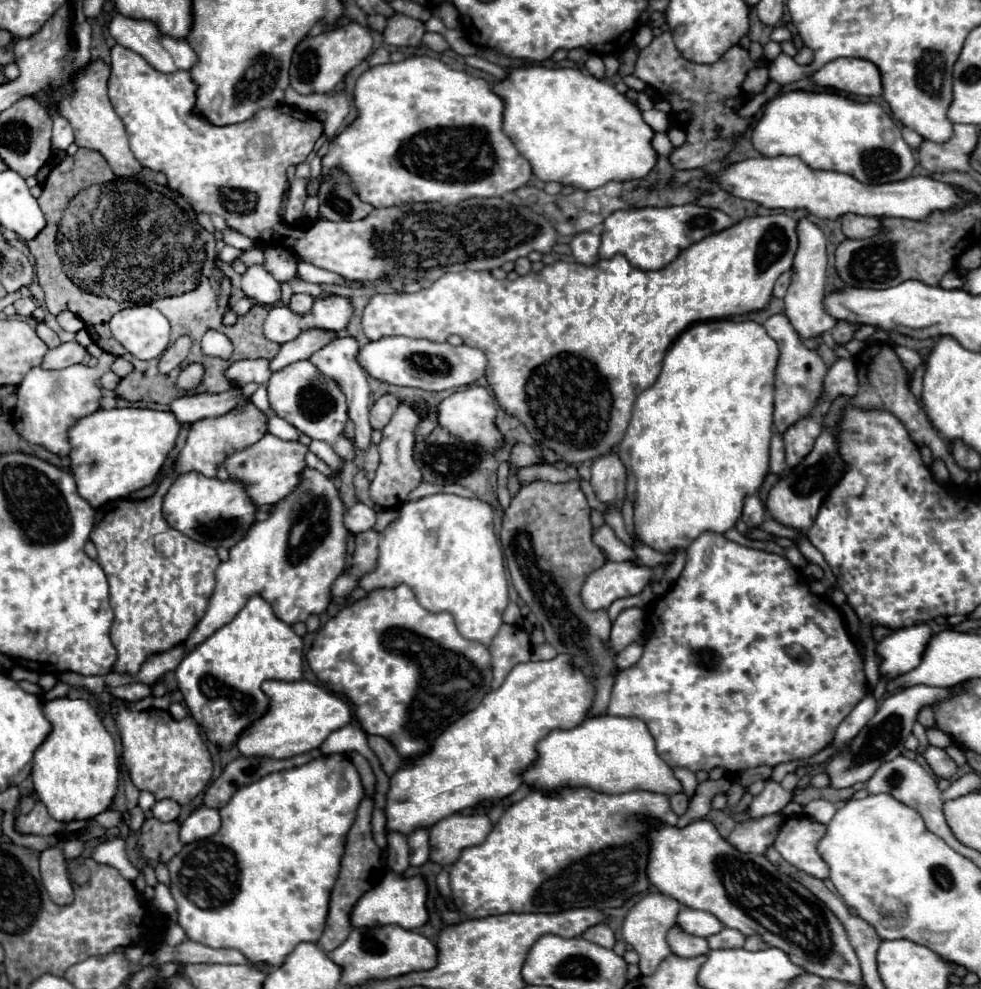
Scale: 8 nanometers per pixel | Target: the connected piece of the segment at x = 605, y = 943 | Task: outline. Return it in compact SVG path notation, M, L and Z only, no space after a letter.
M597 924L597 926L591 926L589 930L585 930L583 934L581 934L585 940L589 940L589 942L595 942L595 944L599 944L599 946L603 946L603 948L613 948L615 946L615 936L613 936L613 932L611 932L611 928L607 926L607 924Z

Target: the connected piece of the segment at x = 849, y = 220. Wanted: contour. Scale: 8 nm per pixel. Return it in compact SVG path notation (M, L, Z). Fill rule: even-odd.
M845 214L839 220L841 220L843 234L847 238L869 238L869 236L877 234L877 224L879 224L877 218L857 216L857 214Z

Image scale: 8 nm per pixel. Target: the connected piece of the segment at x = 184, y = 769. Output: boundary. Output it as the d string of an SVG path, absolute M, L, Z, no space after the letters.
M113 698L109 712L115 720L115 726L123 744L123 762L139 790L149 790L157 800L171 798L177 804L185 806L195 796L199 796L211 780L213 762L211 754L201 738L199 724L193 716L183 720L173 720L167 710L131 710L125 700Z

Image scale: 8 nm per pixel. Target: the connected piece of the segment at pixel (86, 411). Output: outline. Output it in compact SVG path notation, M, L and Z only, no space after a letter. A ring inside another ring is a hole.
M75 364L61 370L33 368L17 386L17 404L11 412L13 428L23 440L39 444L57 456L67 456L71 450L67 436L69 428L81 418L97 412L101 408L101 396L101 386L97 384L91 368L85 364Z

